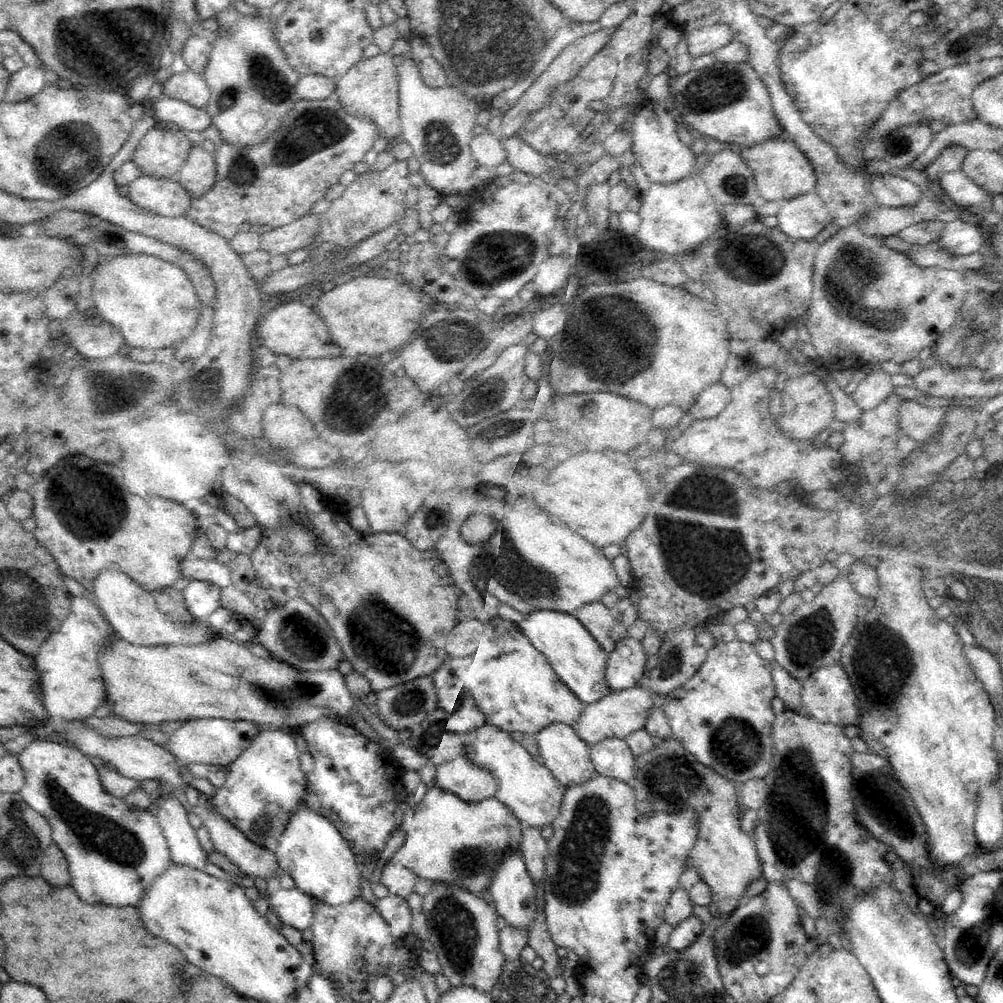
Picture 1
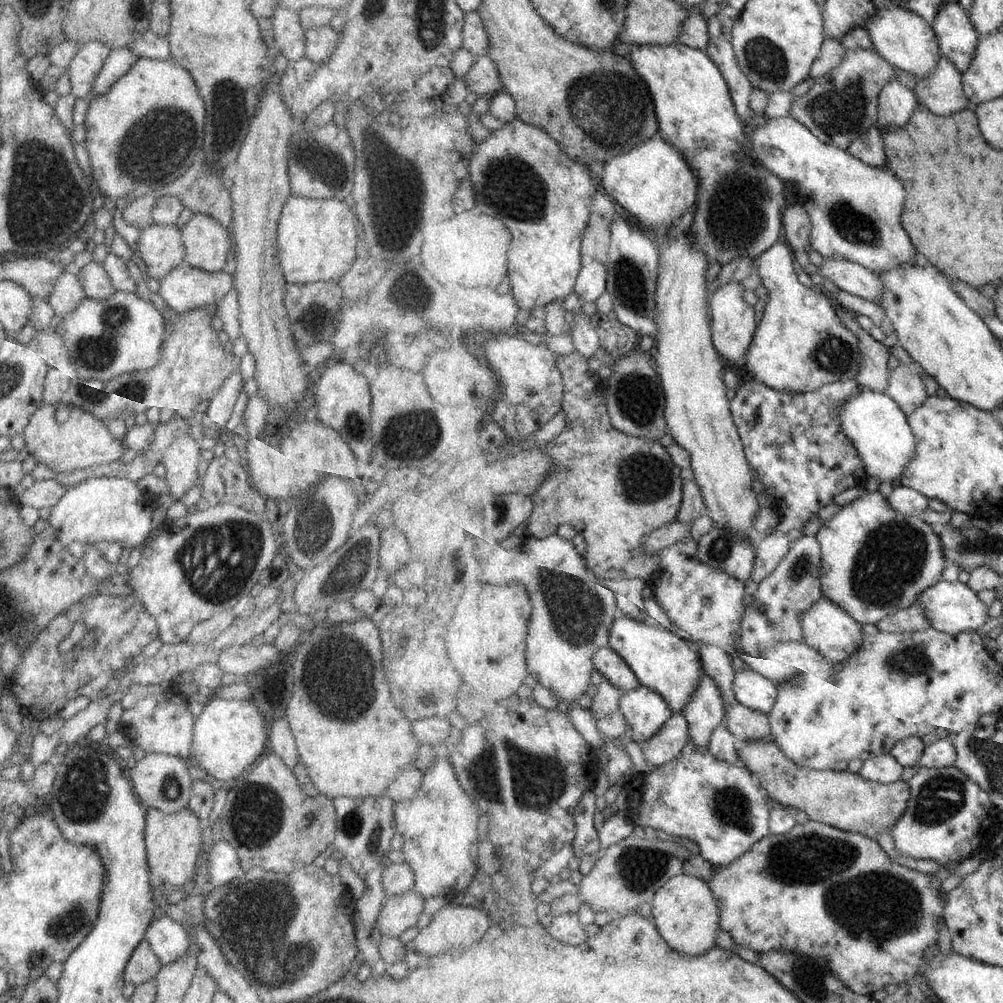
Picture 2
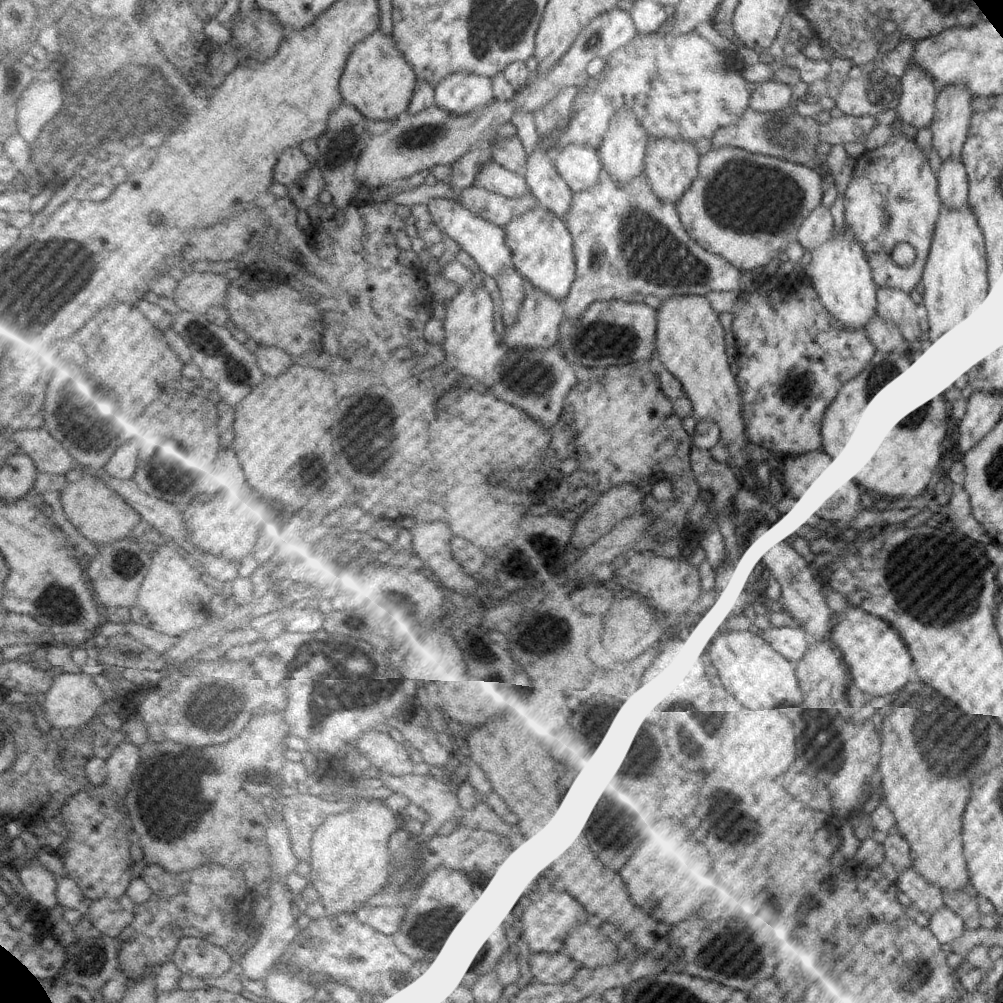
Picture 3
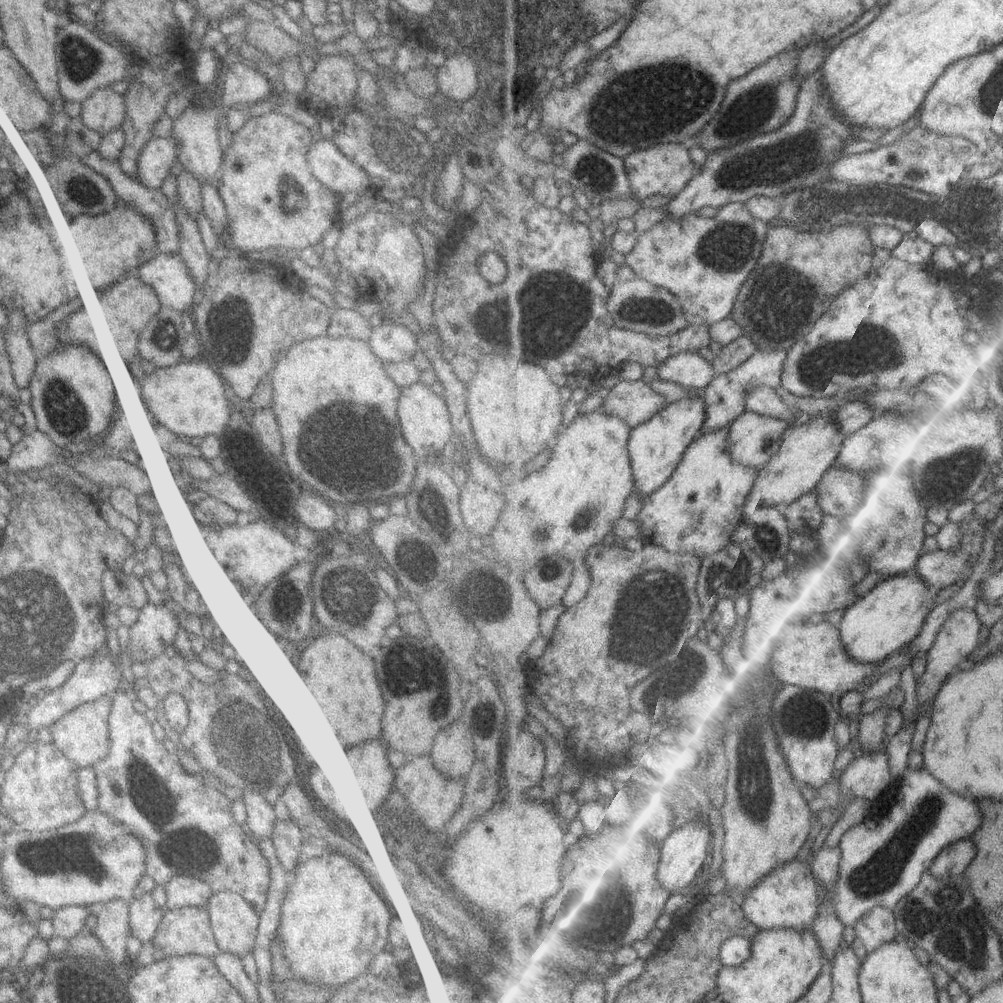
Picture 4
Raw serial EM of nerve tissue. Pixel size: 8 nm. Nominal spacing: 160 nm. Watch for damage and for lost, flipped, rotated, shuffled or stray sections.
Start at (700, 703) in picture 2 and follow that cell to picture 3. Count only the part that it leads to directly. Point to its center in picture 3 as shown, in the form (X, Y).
(494, 176)

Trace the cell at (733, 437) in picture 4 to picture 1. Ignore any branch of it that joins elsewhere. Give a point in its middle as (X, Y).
(565, 758)

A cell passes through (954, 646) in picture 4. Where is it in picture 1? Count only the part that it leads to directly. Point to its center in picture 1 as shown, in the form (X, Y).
(295, 910)

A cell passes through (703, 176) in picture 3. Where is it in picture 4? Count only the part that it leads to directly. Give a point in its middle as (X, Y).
(887, 524)

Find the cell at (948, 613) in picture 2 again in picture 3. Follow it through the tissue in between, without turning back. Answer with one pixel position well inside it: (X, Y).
(769, 96)

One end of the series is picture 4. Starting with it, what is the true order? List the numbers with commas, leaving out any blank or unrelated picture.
4, 1, 2, 3

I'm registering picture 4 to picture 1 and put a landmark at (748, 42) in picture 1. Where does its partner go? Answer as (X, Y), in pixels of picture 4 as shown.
(18, 367)

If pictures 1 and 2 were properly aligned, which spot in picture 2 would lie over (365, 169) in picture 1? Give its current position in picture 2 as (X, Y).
(128, 434)

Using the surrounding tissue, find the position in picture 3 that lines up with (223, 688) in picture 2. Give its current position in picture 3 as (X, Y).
(229, 585)

